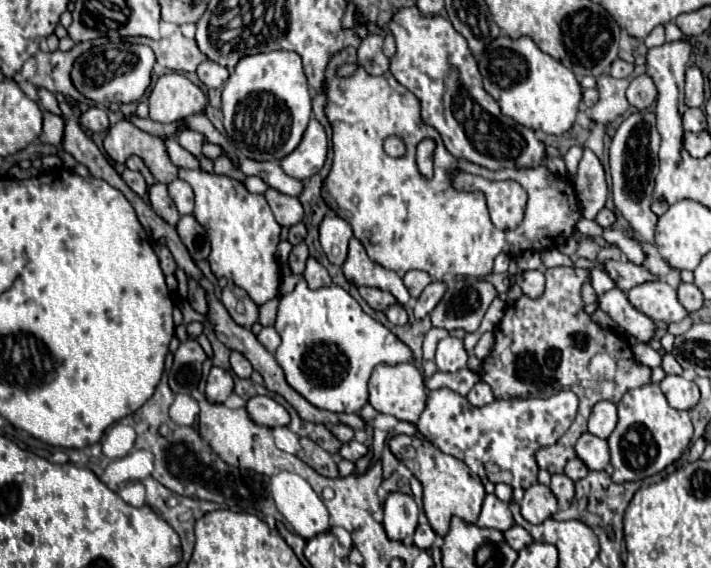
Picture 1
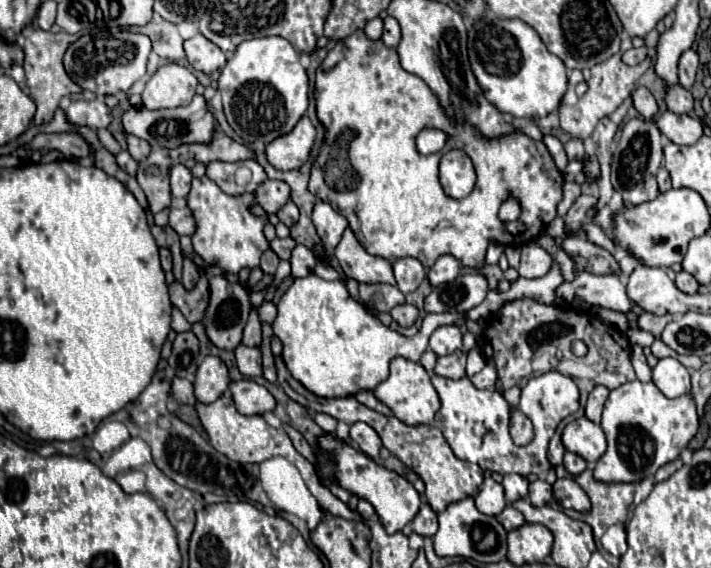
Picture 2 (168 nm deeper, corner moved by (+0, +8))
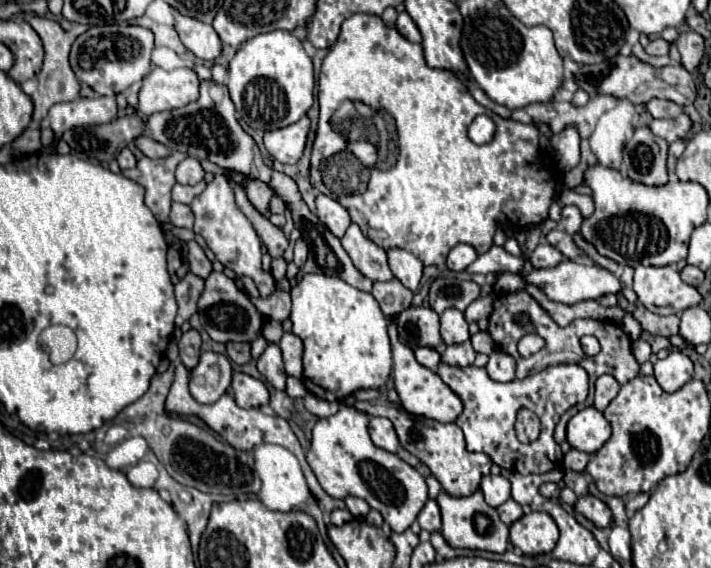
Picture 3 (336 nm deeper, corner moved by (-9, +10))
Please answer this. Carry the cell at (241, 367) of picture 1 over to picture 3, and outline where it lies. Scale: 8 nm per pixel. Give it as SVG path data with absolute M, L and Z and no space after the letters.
M273 343L267 345L267 349L263 351L263 355L257 361L257 369L275 389L285 391L287 373L283 369L283 355L281 355L279 345L273 345Z

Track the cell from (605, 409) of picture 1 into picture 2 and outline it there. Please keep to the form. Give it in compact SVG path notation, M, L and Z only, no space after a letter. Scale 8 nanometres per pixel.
M596 387L590 395L588 395L588 403L586 403L586 417L592 421L592 423L600 423L600 417L602 417L602 411L604 411L604 403L608 399L610 391L606 387Z

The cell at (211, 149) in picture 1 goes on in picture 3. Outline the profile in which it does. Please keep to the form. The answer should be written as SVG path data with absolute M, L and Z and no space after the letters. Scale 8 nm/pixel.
M173 153L165 159L143 157L135 169L121 171L125 177L145 187L145 205L157 221L167 221L171 209L171 187L175 185L175 167L185 155Z

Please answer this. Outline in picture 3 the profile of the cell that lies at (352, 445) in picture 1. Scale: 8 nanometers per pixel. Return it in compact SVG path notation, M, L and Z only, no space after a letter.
M371 417L369 433L371 433L373 443L379 445L381 449L387 449L391 453L397 451L399 439L397 439L397 433L393 429L393 423L387 417Z

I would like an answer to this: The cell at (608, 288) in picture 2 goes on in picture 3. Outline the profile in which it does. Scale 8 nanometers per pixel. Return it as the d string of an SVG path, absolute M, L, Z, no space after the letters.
M561 261L559 265L555 265L551 269L533 269L527 275L521 273L521 277L527 283L539 287L551 301L561 301L561 303L569 303L569 305L585 301L585 299L597 299L605 293L621 291L621 281L613 273L609 273L607 269L589 265L589 263L577 263L577 261Z

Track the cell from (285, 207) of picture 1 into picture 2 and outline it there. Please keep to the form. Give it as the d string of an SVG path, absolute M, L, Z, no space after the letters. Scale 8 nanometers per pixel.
M268 179L256 191L256 201L266 213L278 213L290 201L290 187L284 181Z

